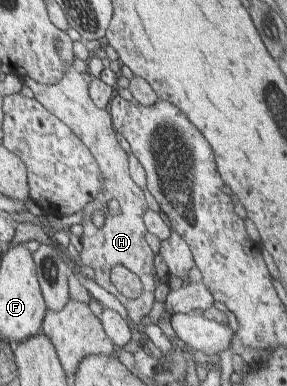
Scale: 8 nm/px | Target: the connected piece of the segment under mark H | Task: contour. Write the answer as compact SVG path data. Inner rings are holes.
M73 65L66 68L63 78L54 85L42 85L33 79L24 78L22 81L25 87L29 87L37 99L51 114L61 119L71 130L89 147L93 156L97 159L98 165L104 176L104 183L101 192L90 204L83 208L83 234L81 236L81 261L83 265L97 270L97 283L103 284L107 292L111 292L111 270L118 265L125 266L143 284L143 292L139 298L127 300L127 313L134 323L139 323L141 318L148 316L153 308L155 292L155 273L153 263L155 254L145 241L147 228L144 224L143 214L148 210L147 200L144 191L135 184L130 175L129 157L127 152L119 145L115 137L116 130L112 123L112 116L108 109L100 109L94 106L88 88L93 76L86 72L78 72ZM109 202L117 202L121 212L113 214L108 211ZM100 209L105 216L105 222L101 228L94 227L91 214Z

